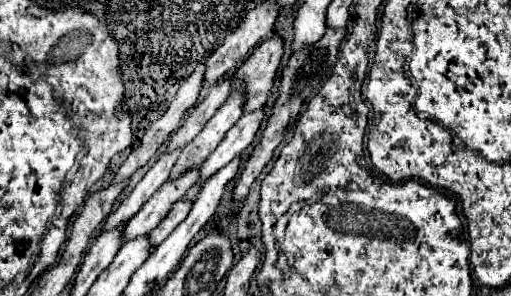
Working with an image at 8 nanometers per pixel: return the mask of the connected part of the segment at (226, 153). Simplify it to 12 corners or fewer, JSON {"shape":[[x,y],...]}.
{"shape":[[264,107],[244,113],[200,167],[202,177],[188,197],[204,179],[230,163],[254,141]]}

